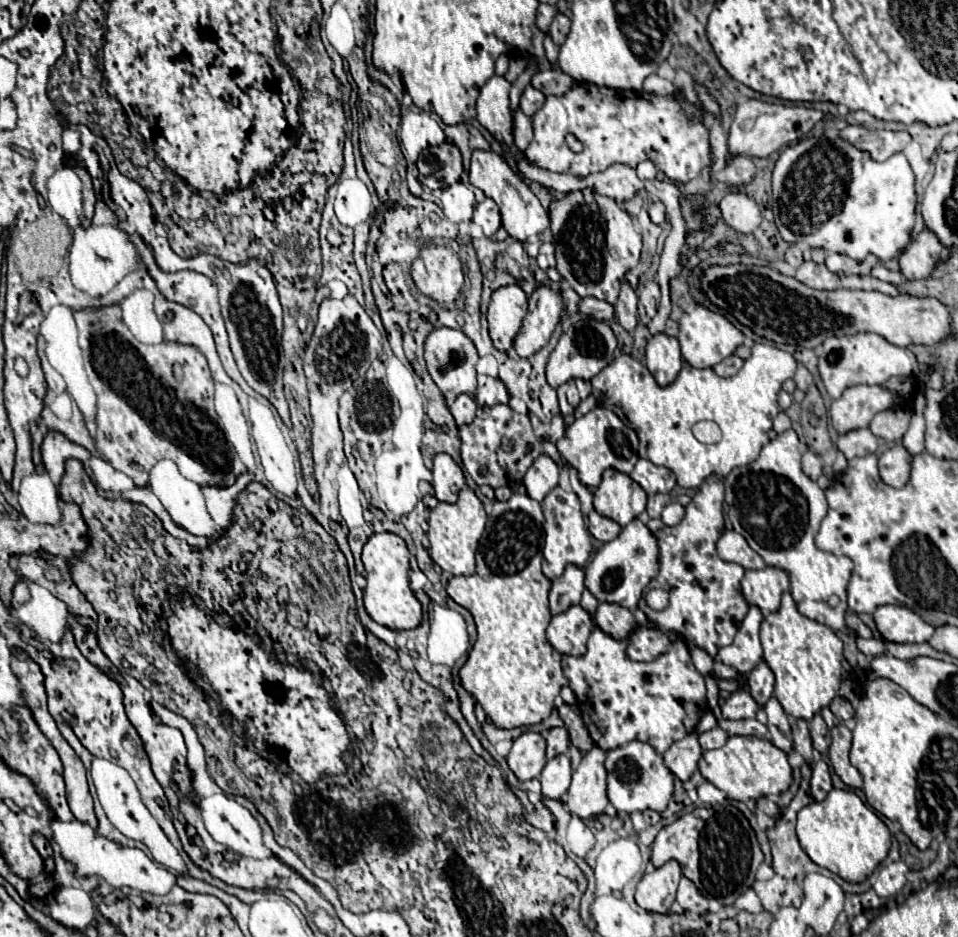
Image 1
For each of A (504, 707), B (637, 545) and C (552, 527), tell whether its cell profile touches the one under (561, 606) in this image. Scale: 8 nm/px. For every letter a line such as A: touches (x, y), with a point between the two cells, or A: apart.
A: touches (548, 599)
B: touches (583, 579)
C: touches (565, 570)

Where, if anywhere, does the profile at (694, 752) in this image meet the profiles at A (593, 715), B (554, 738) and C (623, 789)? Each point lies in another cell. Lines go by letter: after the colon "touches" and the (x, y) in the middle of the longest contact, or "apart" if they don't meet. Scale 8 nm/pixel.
A: touches (676, 741)
B: apart
C: touches (667, 767)

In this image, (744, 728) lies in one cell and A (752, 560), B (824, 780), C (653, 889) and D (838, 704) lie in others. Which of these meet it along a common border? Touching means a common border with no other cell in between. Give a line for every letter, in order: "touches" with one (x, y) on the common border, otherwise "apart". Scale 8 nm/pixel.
A: apart
B: apart
C: apart
D: apart

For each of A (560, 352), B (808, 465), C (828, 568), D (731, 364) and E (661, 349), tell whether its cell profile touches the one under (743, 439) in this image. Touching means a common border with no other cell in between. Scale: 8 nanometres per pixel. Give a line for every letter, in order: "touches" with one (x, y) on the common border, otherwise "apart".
A: touches (604, 367)
B: apart
C: touches (748, 463)
D: touches (727, 376)
E: touches (655, 379)

